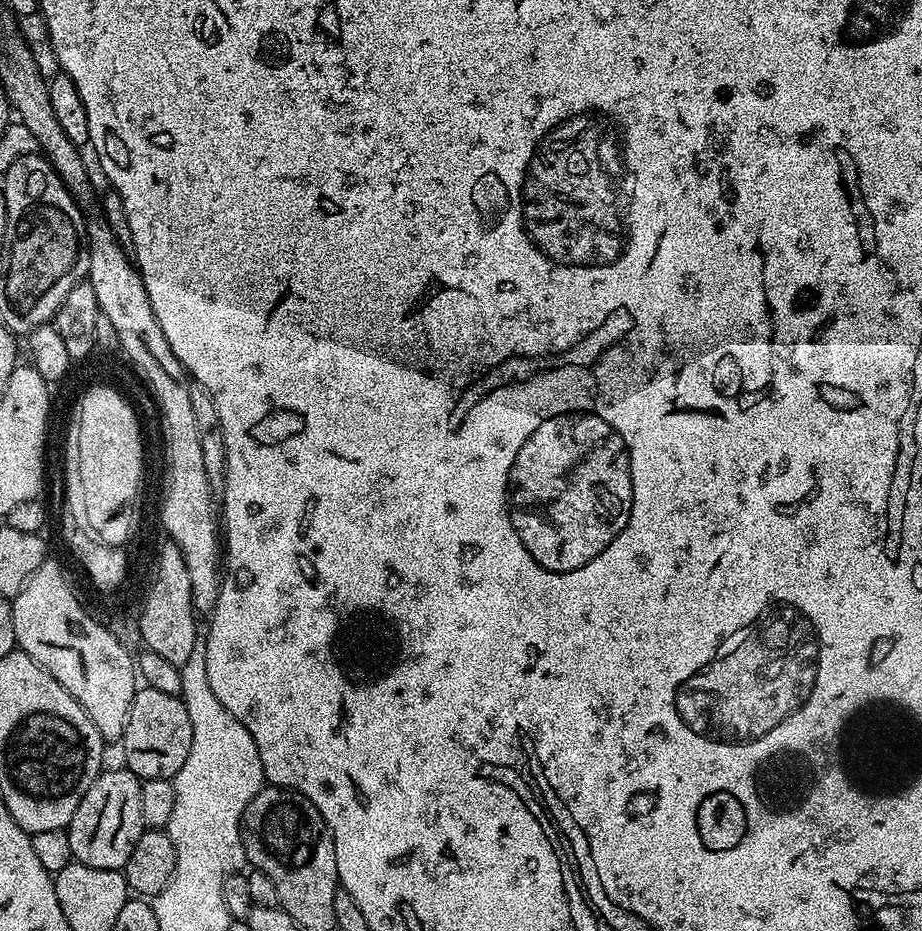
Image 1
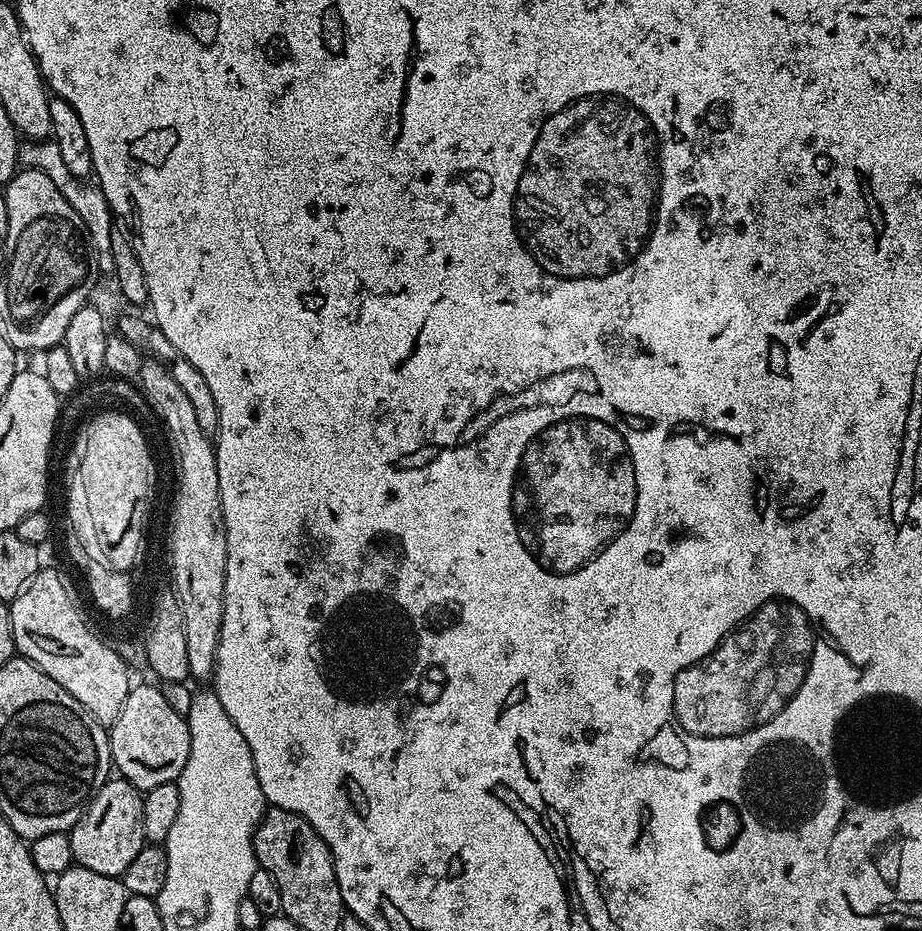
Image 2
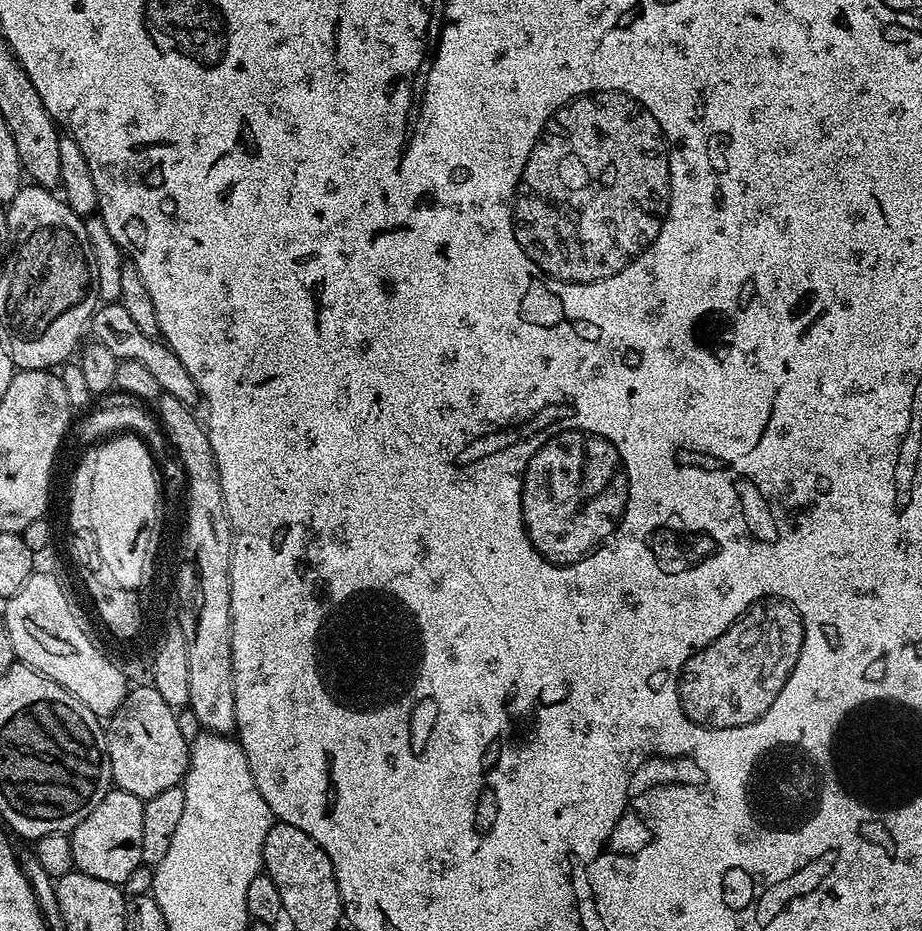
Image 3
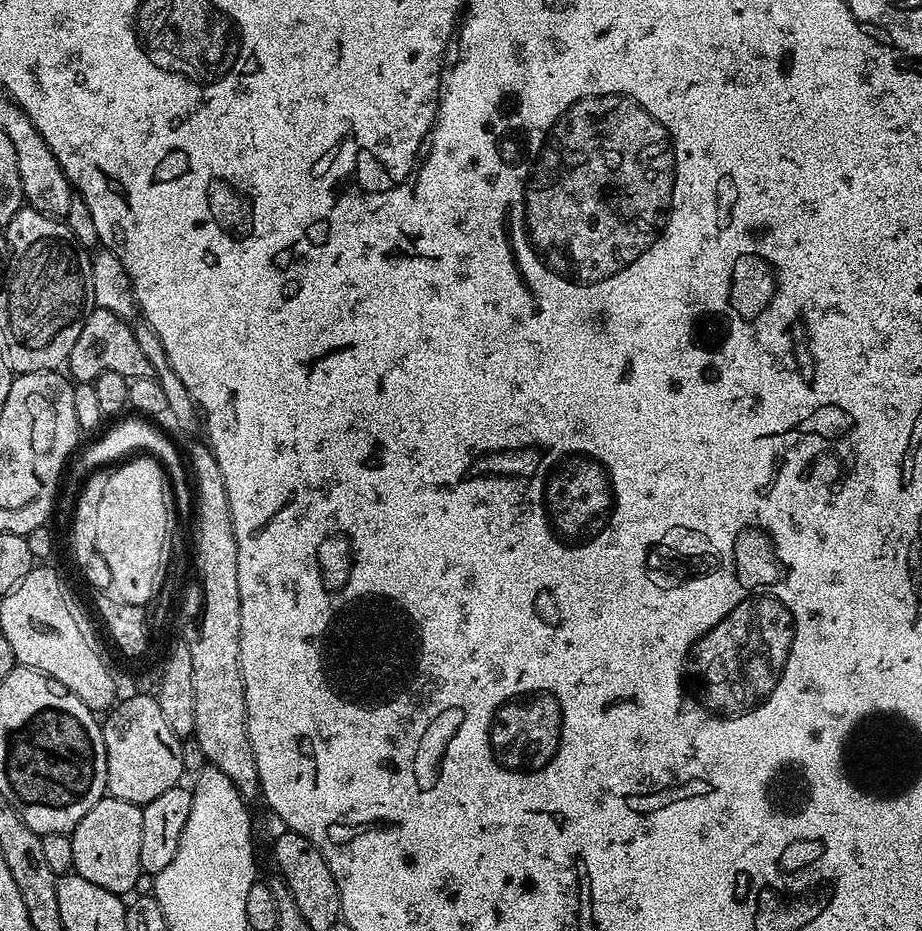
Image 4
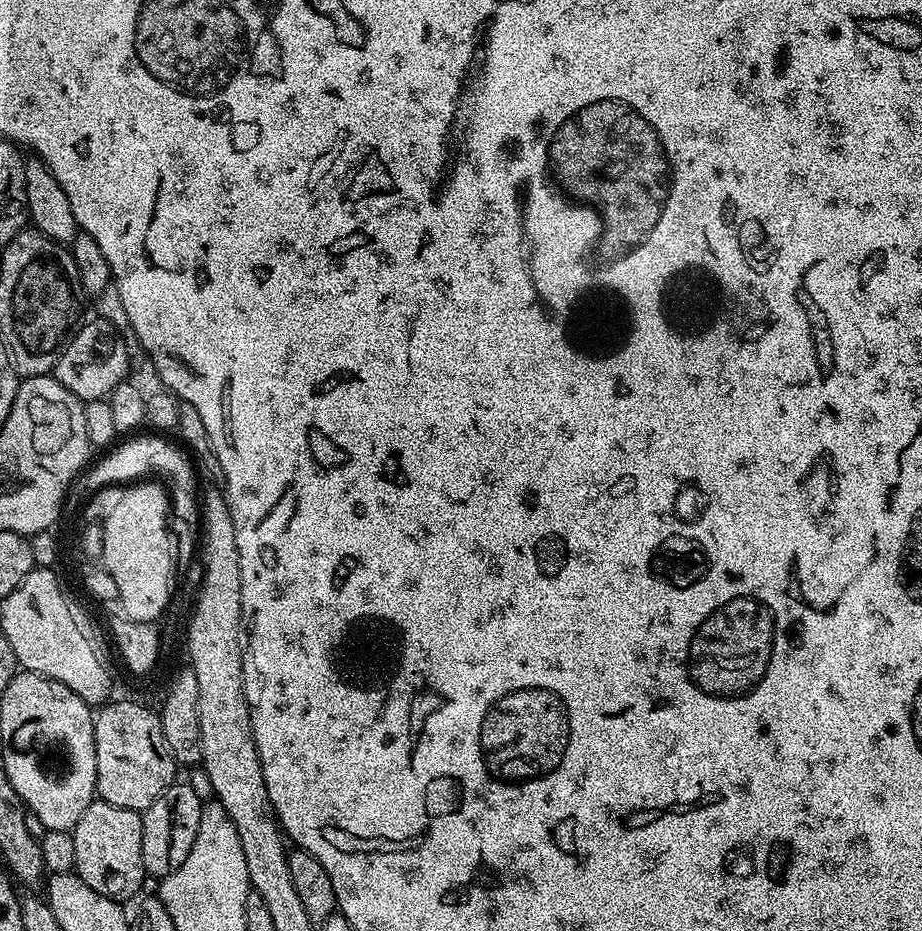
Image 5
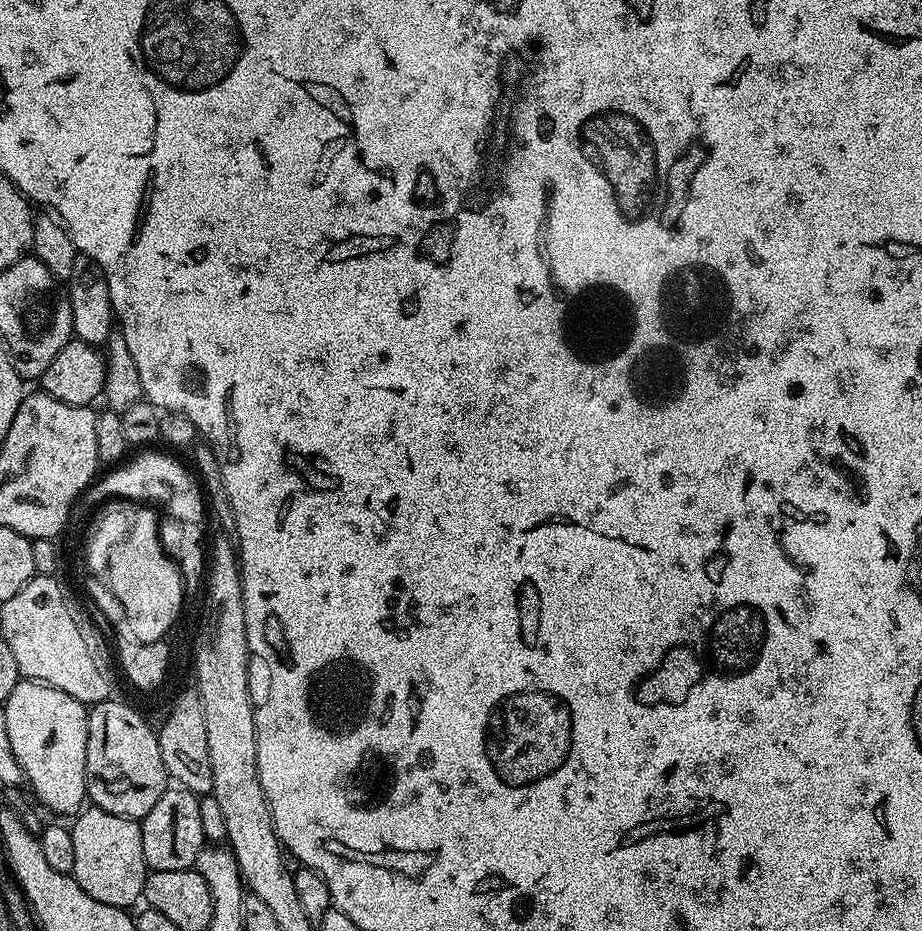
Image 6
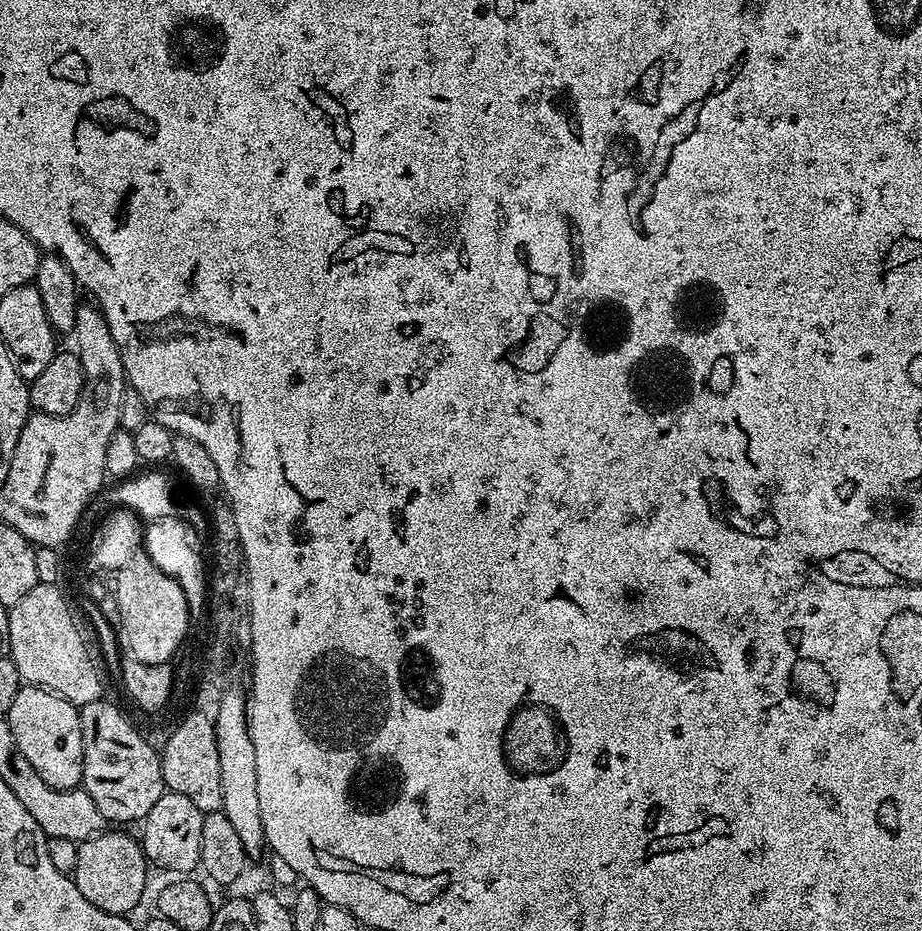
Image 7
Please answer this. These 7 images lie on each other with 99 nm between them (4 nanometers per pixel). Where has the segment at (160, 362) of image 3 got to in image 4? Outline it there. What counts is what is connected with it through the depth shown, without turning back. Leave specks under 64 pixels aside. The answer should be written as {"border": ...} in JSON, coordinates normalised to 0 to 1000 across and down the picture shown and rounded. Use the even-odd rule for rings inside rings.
{"border":[[[106,330],[101,331],[93,342],[89,359],[85,359],[80,376],[76,376],[72,395],[77,407],[82,410],[102,410],[113,400],[132,402],[140,406],[165,403],[165,393],[154,380],[150,363],[145,363],[143,358],[143,348],[128,342],[128,337],[119,337],[119,333]]]}

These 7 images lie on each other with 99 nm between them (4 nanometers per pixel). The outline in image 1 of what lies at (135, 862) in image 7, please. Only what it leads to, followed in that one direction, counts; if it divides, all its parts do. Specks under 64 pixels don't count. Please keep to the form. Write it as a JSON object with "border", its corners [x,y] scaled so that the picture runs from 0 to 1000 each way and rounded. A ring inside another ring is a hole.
{"border":[[[129,824],[110,828],[98,849],[93,849],[89,861],[85,861],[85,870],[80,870],[80,879],[74,884],[72,893],[81,927],[111,934],[133,933],[151,898],[158,892],[152,856],[154,839],[138,824]]]}

